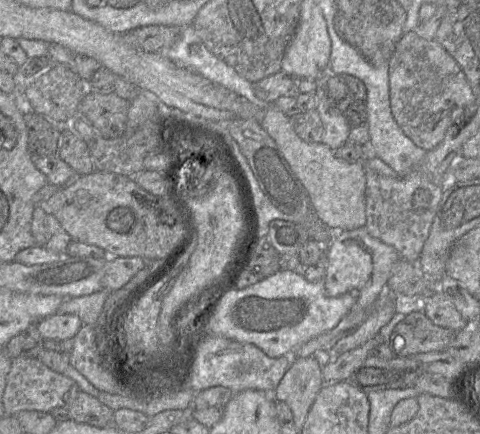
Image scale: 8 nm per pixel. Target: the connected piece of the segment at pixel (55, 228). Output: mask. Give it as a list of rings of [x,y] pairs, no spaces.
[[[37,205],[32,216],[32,235],[35,244],[55,253],[66,253],[72,240],[54,215],[47,212],[44,205]]]

